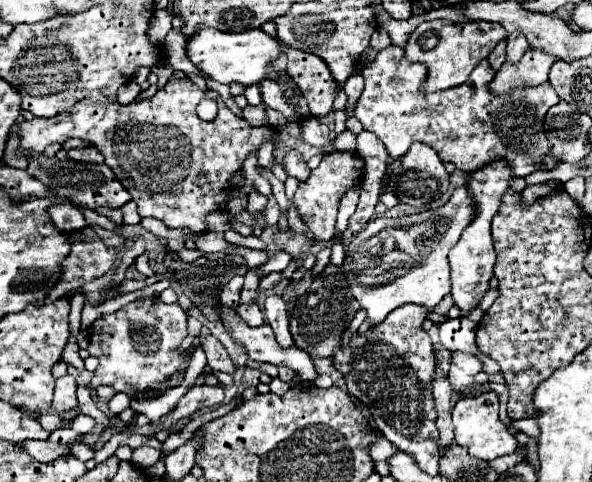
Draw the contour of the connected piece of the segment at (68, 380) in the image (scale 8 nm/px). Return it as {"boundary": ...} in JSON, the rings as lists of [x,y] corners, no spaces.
{"boundary":[[[65,374],[63,378],[57,378],[55,382],[55,396],[53,396],[53,410],[55,412],[69,412],[77,408],[75,398],[75,378],[71,374]]]}

